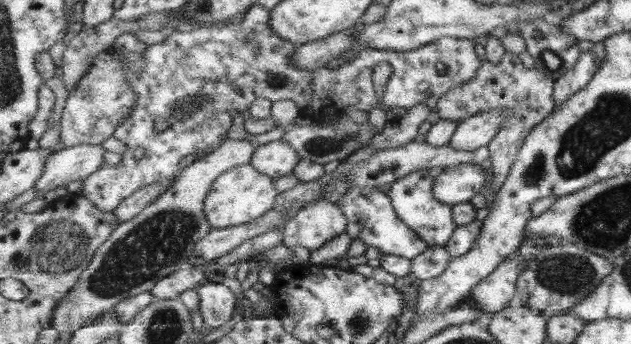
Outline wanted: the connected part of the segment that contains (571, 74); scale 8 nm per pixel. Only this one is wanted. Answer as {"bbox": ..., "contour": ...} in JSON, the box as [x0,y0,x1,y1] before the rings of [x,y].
{"bbox":[555,50,595,109],"contour":[[[592,50],[579,54],[576,63],[560,79],[555,82],[555,105],[556,109],[563,106],[574,92],[583,88],[595,74],[595,53]]]}

